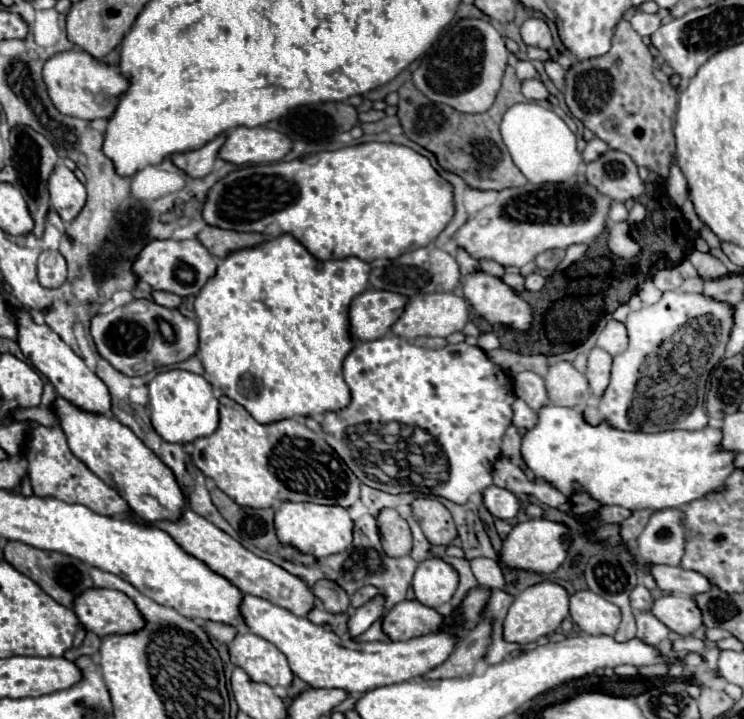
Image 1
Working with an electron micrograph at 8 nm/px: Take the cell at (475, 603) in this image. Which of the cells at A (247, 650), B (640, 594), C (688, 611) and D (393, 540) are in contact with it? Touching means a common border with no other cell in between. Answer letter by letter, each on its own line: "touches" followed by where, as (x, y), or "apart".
A: touches (275, 647)
B: apart
C: apart
D: apart

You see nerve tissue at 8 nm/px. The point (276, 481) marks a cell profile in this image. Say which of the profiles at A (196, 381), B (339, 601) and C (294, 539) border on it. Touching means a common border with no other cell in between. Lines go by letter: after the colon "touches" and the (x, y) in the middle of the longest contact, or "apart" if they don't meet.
A: touches (215, 428)
B: apart
C: touches (312, 503)

